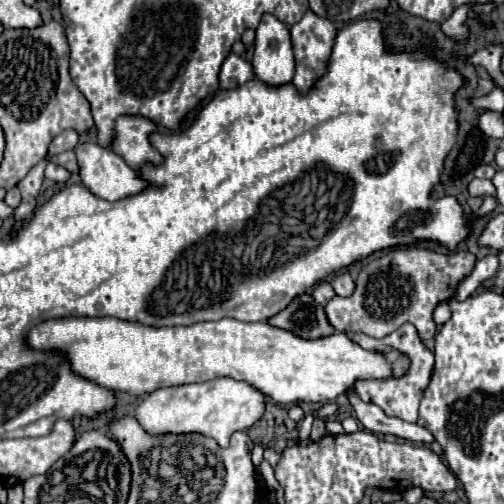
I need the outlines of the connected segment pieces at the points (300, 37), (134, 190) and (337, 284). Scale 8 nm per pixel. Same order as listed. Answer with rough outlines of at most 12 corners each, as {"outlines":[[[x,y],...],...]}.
{"outlines":[[[308,10],[290,28],[298,90],[324,74],[336,26]],[[76,146],[78,174],[102,200],[148,186],[112,150]],[[336,274],[332,288],[338,296],[350,296],[354,282],[350,274]]]}

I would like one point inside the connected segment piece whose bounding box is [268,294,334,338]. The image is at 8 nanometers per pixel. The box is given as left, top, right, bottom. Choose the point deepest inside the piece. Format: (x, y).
(303, 316)

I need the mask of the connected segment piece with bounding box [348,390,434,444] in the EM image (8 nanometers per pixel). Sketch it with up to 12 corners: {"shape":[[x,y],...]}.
{"shape":[[354,390],[350,402],[358,422],[374,434],[392,434],[416,444],[432,444],[424,426],[386,416],[364,404]]}

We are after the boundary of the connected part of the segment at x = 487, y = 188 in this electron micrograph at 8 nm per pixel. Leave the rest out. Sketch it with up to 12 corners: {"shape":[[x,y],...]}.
{"shape":[[474,178],[468,186],[470,196],[494,196],[490,180]]}

